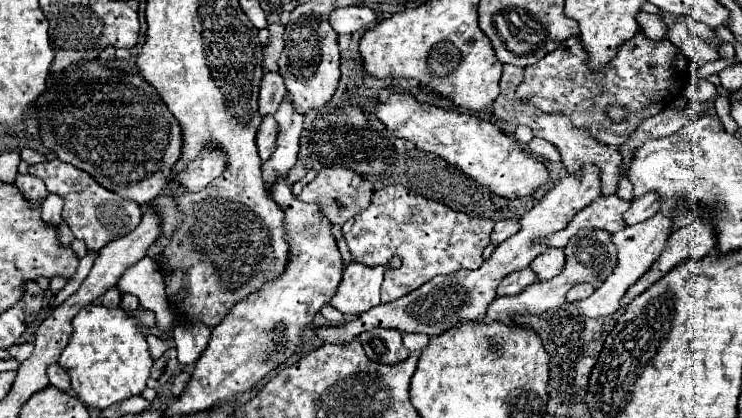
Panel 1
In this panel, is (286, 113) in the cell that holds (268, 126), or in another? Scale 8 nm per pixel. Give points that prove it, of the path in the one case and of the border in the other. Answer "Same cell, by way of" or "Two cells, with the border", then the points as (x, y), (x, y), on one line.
Two cells, with the border (262, 162), (268, 161), (276, 149), (279, 126), (276, 124), (274, 115)

